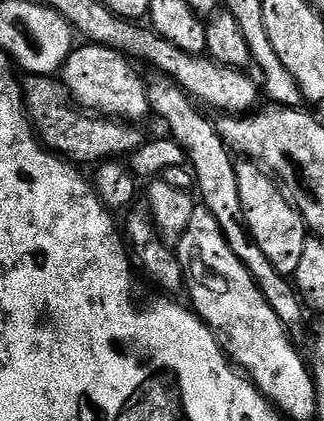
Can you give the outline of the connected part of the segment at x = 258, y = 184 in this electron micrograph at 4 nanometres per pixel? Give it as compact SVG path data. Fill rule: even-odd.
M239 162L236 166L236 182L240 185L240 205L244 205L246 228L252 233L256 245L260 245L264 257L272 261L276 273L294 276L296 265L300 265L304 241L308 238L308 228L302 214L293 207L277 182L256 163Z

